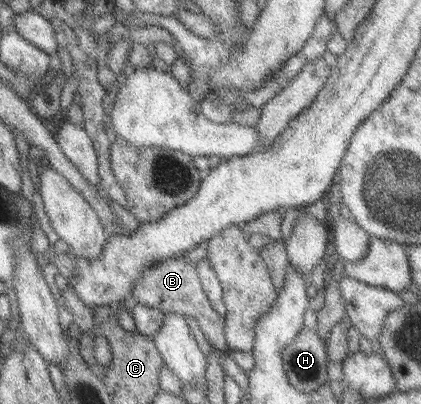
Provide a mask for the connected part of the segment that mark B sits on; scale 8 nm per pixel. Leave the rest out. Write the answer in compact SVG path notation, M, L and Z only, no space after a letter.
M182 257L162 260L158 265L151 265L140 272L132 284L126 302L151 307L164 313L180 313L194 317L214 351L230 352L225 338L225 319L211 306L202 289L195 265Z

